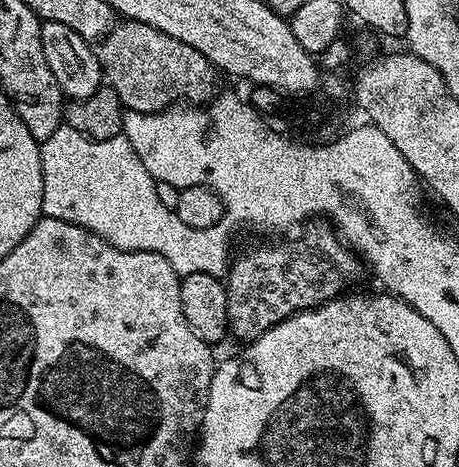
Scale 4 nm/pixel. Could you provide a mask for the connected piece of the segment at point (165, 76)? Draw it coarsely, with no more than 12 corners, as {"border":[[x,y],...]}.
{"border":[[119,21],[97,43],[126,110],[206,104],[215,67],[192,44]]}

